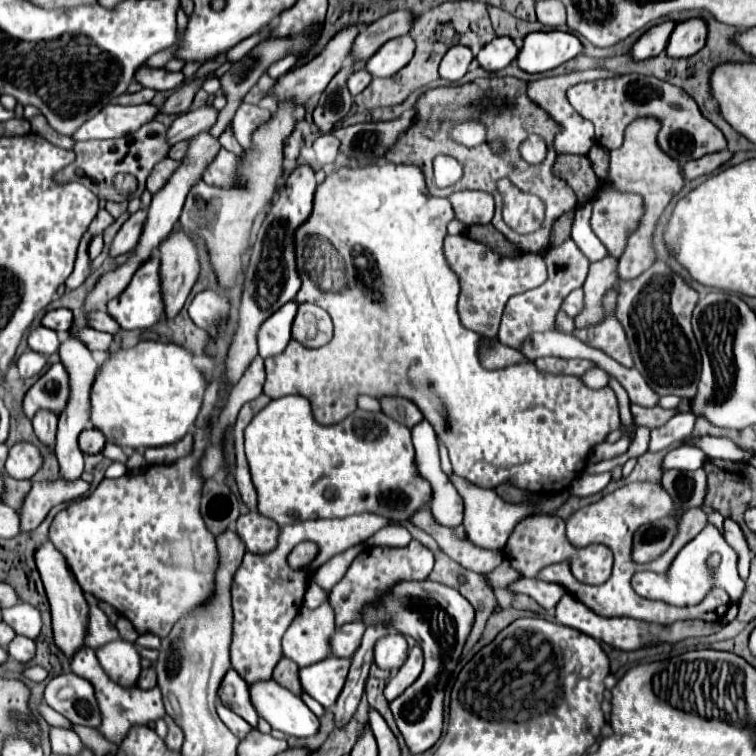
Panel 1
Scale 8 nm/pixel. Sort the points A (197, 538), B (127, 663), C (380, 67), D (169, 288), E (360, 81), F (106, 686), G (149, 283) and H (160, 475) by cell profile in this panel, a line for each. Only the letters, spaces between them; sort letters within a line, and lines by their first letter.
A H
B
C
D
E
F
G

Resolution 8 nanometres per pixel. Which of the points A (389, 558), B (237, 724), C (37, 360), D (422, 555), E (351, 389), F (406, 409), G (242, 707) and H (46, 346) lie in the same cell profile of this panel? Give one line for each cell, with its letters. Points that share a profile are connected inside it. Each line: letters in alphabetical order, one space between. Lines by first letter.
A D
B
C
E
F
G
H

